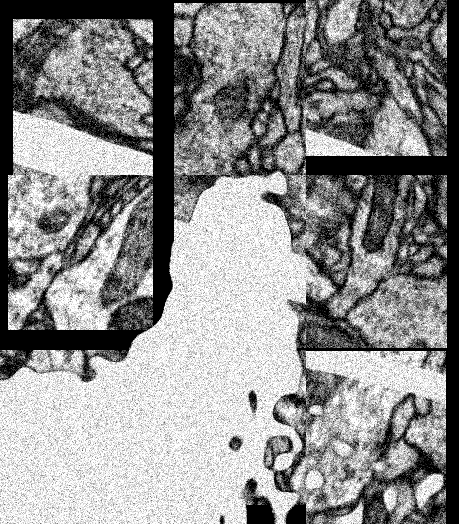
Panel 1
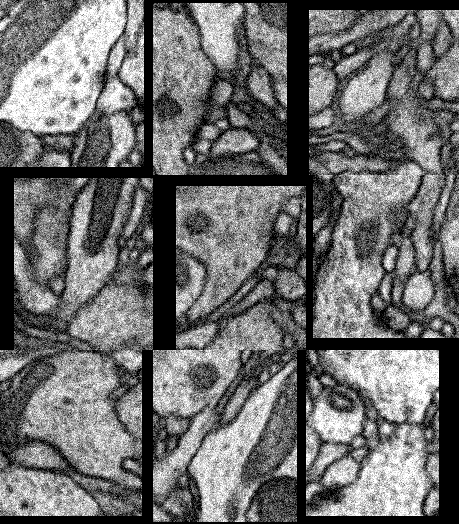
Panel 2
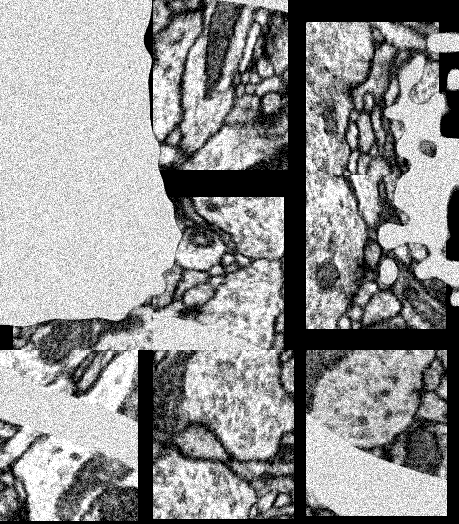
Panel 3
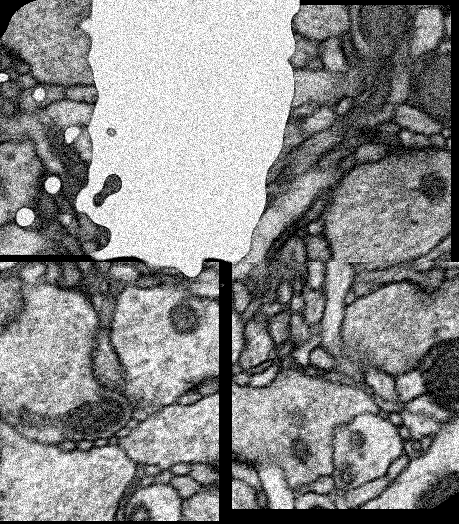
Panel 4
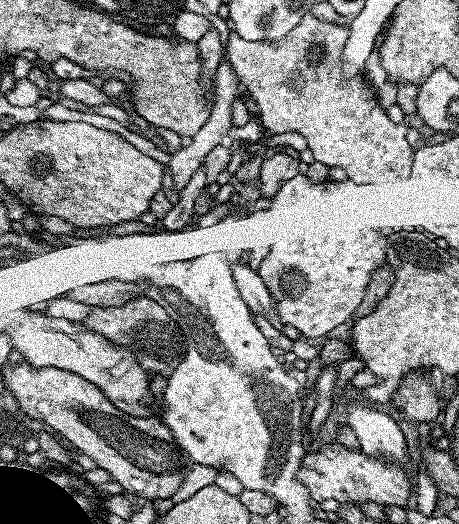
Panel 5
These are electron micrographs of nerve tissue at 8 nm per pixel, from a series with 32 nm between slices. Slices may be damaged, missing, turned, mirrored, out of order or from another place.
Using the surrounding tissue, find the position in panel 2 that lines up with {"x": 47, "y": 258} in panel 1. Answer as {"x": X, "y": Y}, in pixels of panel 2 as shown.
{"x": 197, "y": 417}

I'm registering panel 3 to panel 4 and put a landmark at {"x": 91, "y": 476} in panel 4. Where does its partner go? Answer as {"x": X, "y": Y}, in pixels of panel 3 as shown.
{"x": 270, "y": 230}

